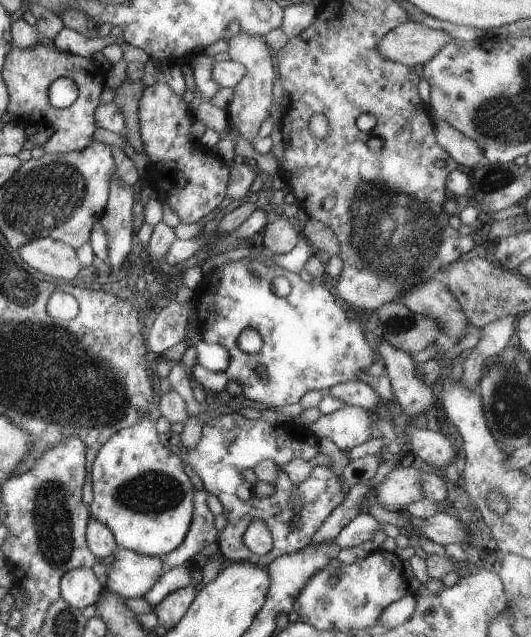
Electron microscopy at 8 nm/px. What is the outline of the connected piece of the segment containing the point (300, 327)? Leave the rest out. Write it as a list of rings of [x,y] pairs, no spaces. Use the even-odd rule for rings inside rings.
[[[240,258],[227,263],[224,267],[217,267],[214,271],[203,274],[203,280],[194,291],[200,297],[213,294],[217,301],[217,310],[203,315],[205,319],[199,325],[200,339],[206,344],[219,344],[227,349],[229,361],[222,372],[209,372],[195,363],[193,374],[195,379],[207,391],[221,391],[225,389],[230,396],[241,393],[251,401],[259,401],[263,405],[283,407],[290,403],[297,403],[299,398],[309,390],[326,391],[332,385],[358,379],[358,374],[376,362],[375,353],[367,342],[364,334],[365,322],[349,308],[346,302],[335,296],[330,288],[330,283],[315,284],[313,281],[305,282],[299,274],[291,273],[279,266],[265,266],[250,258]],[[281,275],[290,283],[290,291],[286,297],[277,297],[271,291],[271,279]],[[246,327],[251,327],[259,333],[262,342],[259,349],[253,353],[245,353],[237,347],[237,336]],[[257,367],[262,367],[264,374],[256,372]]]

